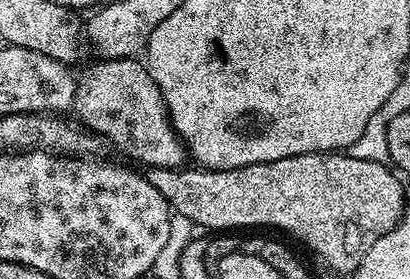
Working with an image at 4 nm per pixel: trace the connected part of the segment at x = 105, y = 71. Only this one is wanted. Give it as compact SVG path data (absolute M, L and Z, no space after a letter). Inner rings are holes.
M138 58L95 62L99 63L93 64L83 76L78 76L74 118L110 146L112 143L129 158L144 163L144 168L182 168L186 164L183 162L188 162L189 151L171 126L161 89L153 81L151 72Z

